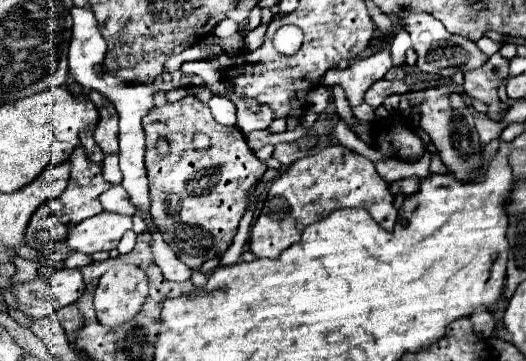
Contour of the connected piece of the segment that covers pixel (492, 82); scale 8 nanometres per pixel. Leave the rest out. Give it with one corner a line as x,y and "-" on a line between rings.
495,53
483,67
465,73
463,93
467,97
481,99
489,105
499,103
497,89
507,77
509,77
509,59
505,59
501,53

